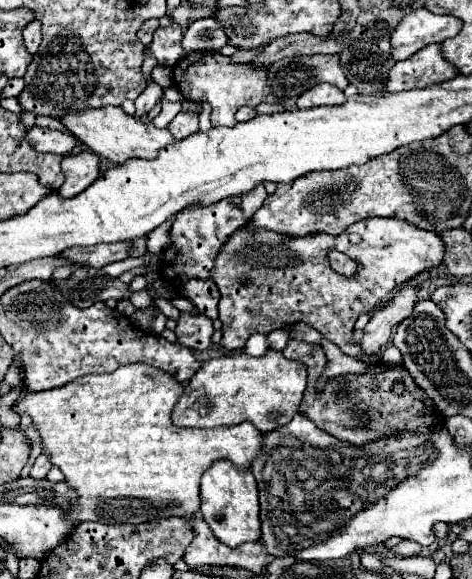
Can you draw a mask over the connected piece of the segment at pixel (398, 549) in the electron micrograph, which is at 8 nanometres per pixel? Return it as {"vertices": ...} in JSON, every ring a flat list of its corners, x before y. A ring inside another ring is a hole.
{"vertices":[[402,540,398,545,392,548,392,551,401,557,411,557,419,555,421,552,421,545,410,540]]}

